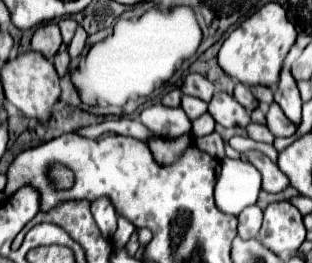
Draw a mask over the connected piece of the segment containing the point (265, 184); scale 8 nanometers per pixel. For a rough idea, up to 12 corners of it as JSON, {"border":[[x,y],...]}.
{"border":[[248,152],[248,160],[262,174],[262,190],[282,192],[288,176],[264,154]]}

